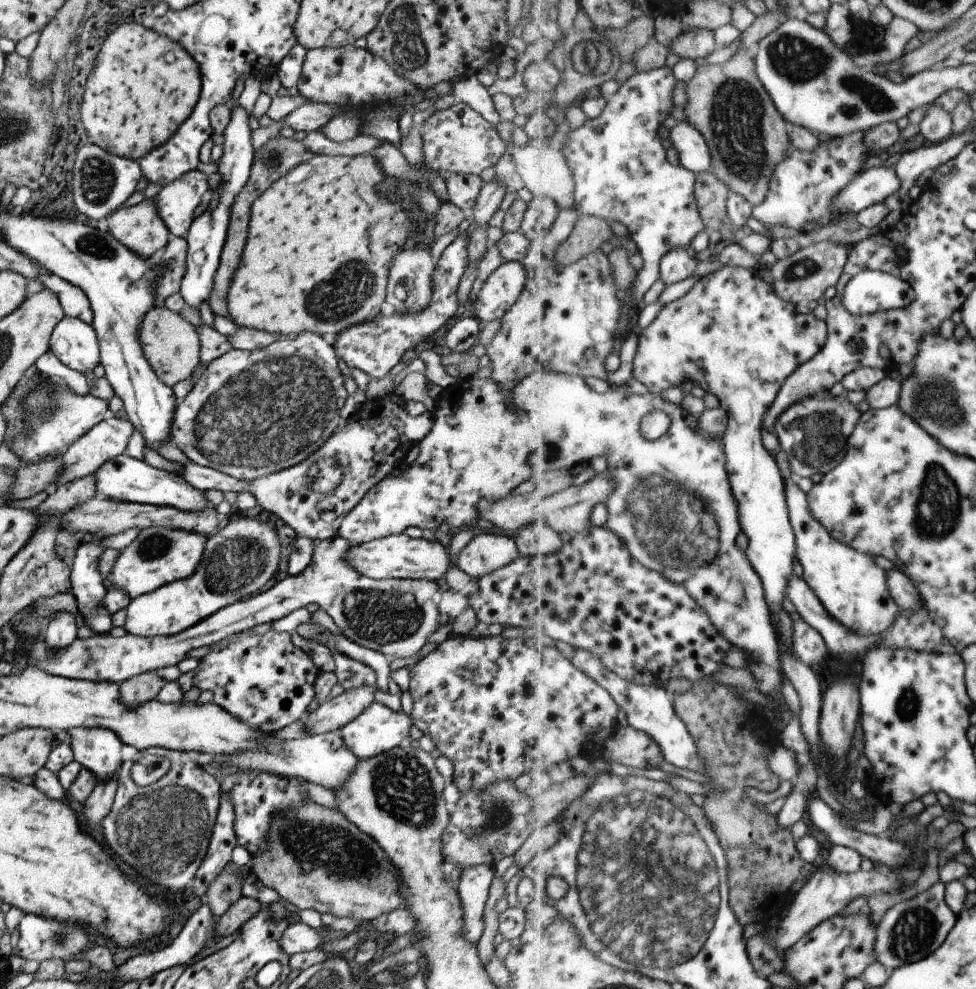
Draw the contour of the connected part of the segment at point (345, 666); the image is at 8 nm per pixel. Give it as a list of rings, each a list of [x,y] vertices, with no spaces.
[[[332,651],[335,663],[334,675],[342,689],[350,689],[359,685],[375,685],[375,672],[367,665],[354,661]]]

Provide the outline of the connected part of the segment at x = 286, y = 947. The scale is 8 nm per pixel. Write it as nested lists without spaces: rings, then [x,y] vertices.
[[[300,921],[291,923],[282,932],[280,938],[280,947],[283,952],[286,952],[289,956],[295,954],[295,952],[309,952],[309,950],[315,950],[323,942],[319,941],[318,932]]]

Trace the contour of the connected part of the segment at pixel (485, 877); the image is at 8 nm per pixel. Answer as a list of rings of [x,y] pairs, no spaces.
[[[485,865],[462,868],[455,888],[463,909],[462,935],[472,943],[479,940],[483,930],[483,905],[487,889],[496,870]]]

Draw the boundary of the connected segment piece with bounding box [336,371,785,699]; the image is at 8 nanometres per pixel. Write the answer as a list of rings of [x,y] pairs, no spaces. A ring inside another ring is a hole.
[[[555,371],[530,372],[518,382],[515,381],[510,395],[504,395],[500,388],[489,378],[481,378],[477,381],[473,380],[471,377],[464,379],[457,378],[453,384],[442,388],[441,394],[438,396],[437,400],[435,400],[431,416],[431,430],[420,440],[418,444],[419,452],[412,464],[407,466],[407,469],[399,478],[393,478],[393,476],[389,474],[384,480],[380,480],[375,486],[372,486],[365,493],[365,496],[363,496],[363,498],[343,516],[343,520],[341,520],[341,524],[338,526],[336,532],[337,535],[351,543],[358,544],[366,543],[370,540],[387,535],[402,533],[403,529],[407,527],[417,527],[421,530],[428,528],[433,531],[438,528],[443,520],[447,522],[450,527],[465,526],[465,524],[471,526],[472,524],[475,524],[478,518],[474,506],[481,496],[486,499],[500,499],[509,495],[511,490],[514,490],[517,485],[521,485],[521,482],[525,482],[529,478],[535,476],[567,476],[575,465],[589,463],[596,456],[606,456],[610,460],[609,470],[618,480],[618,485],[606,504],[609,511],[609,520],[605,527],[609,527],[612,531],[615,531],[626,542],[626,545],[630,548],[634,557],[639,559],[645,566],[651,566],[653,570],[657,571],[663,570],[662,573],[667,574],[667,578],[673,580],[673,582],[683,582],[683,586],[687,586],[687,590],[691,592],[691,596],[694,596],[695,600],[699,603],[699,606],[702,606],[707,611],[707,614],[711,617],[715,626],[722,632],[722,635],[725,635],[732,642],[733,646],[735,645],[742,648],[751,654],[750,664],[745,668],[755,677],[755,680],[757,681],[757,690],[759,690],[759,692],[761,691],[762,694],[772,699],[771,694],[775,691],[779,691],[781,682],[783,682],[783,680],[781,680],[781,678],[783,678],[781,674],[785,677],[780,657],[779,634],[775,630],[774,622],[772,620],[772,612],[766,599],[763,579],[759,576],[758,571],[754,569],[746,552],[741,552],[741,550],[737,548],[737,544],[735,544],[739,532],[742,531],[742,526],[739,524],[740,516],[738,513],[737,499],[732,491],[730,475],[726,469],[724,445],[721,437],[719,439],[714,439],[703,435],[698,427],[698,419],[695,419],[695,416],[687,413],[680,405],[674,405],[669,401],[665,401],[660,395],[656,395],[655,393],[648,392],[646,395],[631,395],[627,392],[627,387],[625,386],[609,388],[605,393],[597,393],[595,390],[589,388],[589,384],[585,382],[585,377],[558,373]],[[505,399],[511,400],[511,404],[513,404],[512,409],[505,404]],[[653,411],[666,412],[667,416],[671,418],[671,426],[661,438],[649,440],[643,436],[642,422],[643,417]]]

